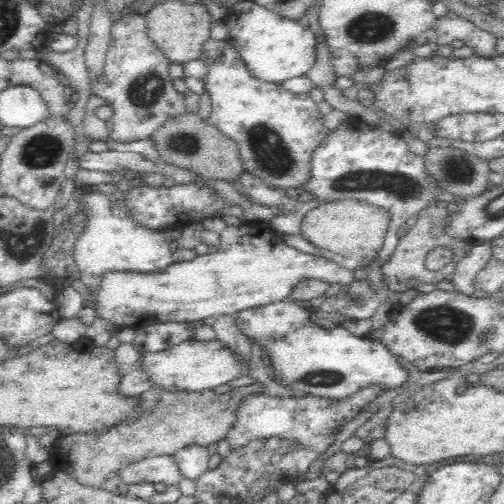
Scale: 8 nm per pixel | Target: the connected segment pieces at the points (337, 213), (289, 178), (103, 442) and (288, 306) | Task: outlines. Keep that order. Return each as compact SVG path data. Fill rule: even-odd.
M336 199L316 202L306 213L299 226L299 233L310 244L340 254L356 263L366 263L381 250L389 214L383 208L364 199Z
M211 39L205 44L204 53L200 59L209 67L205 82L206 91L212 98L213 109L206 120L228 138L237 142L238 159L240 159L242 171L252 174L270 188L287 190L290 193L300 192L306 182L312 179L314 150L333 131L326 125L326 117L319 110L317 103L308 93L291 92L281 83L267 82L256 77L242 59L240 52L228 42L216 43Z
M156 385L142 393L148 404L146 417L138 422L116 426L102 434L64 435L58 446L49 449L49 464L54 469L69 470L80 482L88 485L106 487L124 493L124 484L118 478L120 465L134 459L158 455L173 455L186 446L216 446L226 435L237 419L237 407L248 395L266 394L264 385L241 386L223 394L212 390L170 390Z
M286 298L279 301L270 301L262 306L242 308L234 314L242 333L248 338L255 338L270 354L270 360L274 364L275 374L279 374L279 382L291 388L299 395L312 395L318 398L329 398L332 401L345 401L353 398L362 390L374 389L384 392L392 392L402 388L410 374L400 364L400 358L386 346L385 342L374 340L372 337L355 335L349 329L336 324L334 328L322 328L313 317L310 309L302 307L296 300Z

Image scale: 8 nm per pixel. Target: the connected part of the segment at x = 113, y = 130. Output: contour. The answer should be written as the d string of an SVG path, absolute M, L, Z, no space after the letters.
M150 9L127 14L111 26L110 40L105 54L105 72L92 87L92 93L111 105L113 115L106 119L107 136L112 143L132 142L152 134L168 117L186 111L185 96L174 88L170 76L170 61L149 34Z

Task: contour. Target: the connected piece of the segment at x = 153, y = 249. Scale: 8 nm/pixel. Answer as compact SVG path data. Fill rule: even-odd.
M94 189L89 193L79 207L86 207L86 211L90 215L90 222L88 222L86 232L76 242L74 258L80 267L80 279L93 294L102 292L102 284L104 284L104 278L108 272L160 274L175 263L170 243L162 238L158 230L150 229L135 222L134 218L128 217L119 207L113 205L113 200L102 195L99 189Z

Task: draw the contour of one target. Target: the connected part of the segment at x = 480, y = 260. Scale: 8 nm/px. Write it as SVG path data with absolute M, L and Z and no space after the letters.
M488 239L481 243L472 245L468 252L456 264L456 272L452 281L456 285L456 290L464 294L472 295L471 280L474 273L486 266L492 260L492 250L494 250L494 239Z

